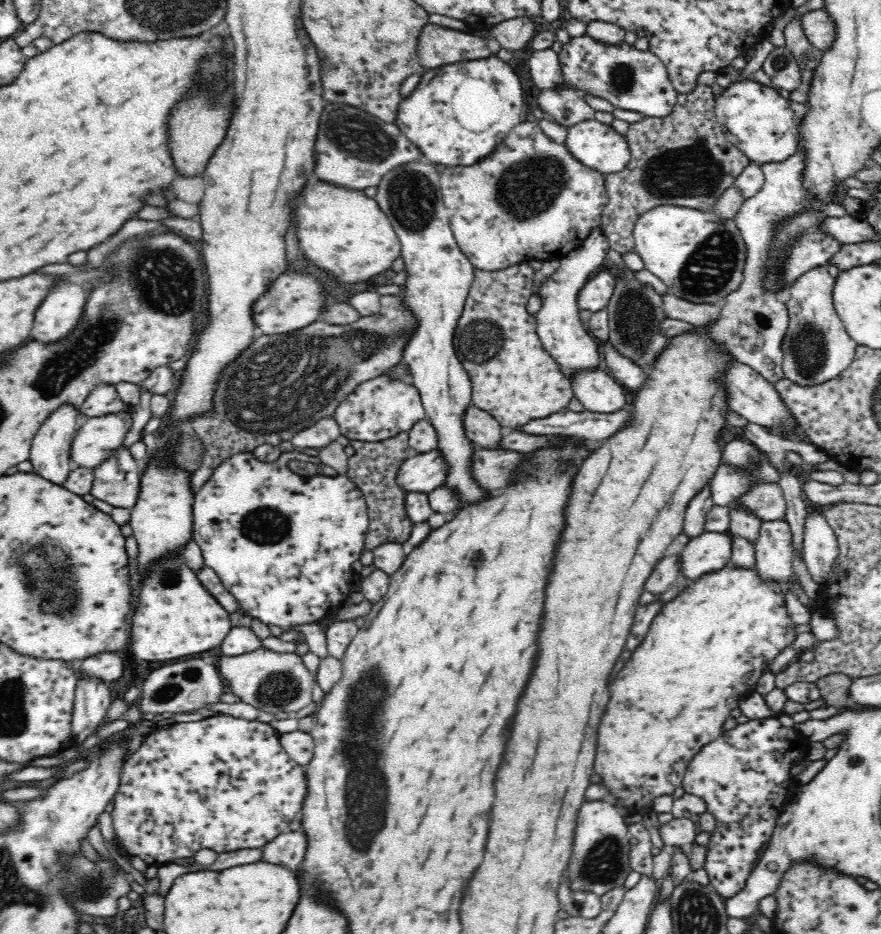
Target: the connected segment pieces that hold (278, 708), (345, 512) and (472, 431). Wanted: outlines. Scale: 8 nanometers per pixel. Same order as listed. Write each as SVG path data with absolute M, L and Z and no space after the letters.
M264 647L257 649L244 656L220 658L218 662L220 678L238 698L238 702L274 715L280 712L294 714L306 708L312 702L312 690L316 680L314 673L305 666L303 658L295 653L273 652Z
M294 449L280 454L278 462L260 462L252 452L242 452L222 462L193 500L192 534L202 548L205 565L216 571L242 610L252 612L250 616L264 624L286 630L296 624L318 623L347 601L355 577L352 564L360 561L369 532L364 495L348 477L301 476L290 469L290 462L318 460Z
M472 402L461 414L461 425L467 438L484 449L497 449L500 437L506 432L489 412Z

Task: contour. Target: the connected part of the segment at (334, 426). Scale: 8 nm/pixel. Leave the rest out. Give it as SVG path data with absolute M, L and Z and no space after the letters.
M324 415L318 422L312 426L297 432L292 437L292 444L298 448L319 449L328 446L333 440L336 440L340 433L340 425L334 415Z

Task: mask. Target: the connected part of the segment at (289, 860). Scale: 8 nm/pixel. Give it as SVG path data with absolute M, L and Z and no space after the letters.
M304 831L284 832L264 846L264 860L296 870L302 864L307 850L308 835Z

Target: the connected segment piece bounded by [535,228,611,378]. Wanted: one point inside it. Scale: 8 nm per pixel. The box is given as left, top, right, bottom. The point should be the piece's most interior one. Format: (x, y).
(558, 323)

